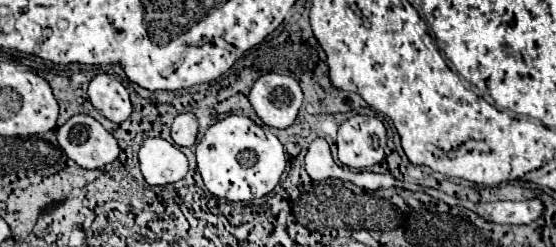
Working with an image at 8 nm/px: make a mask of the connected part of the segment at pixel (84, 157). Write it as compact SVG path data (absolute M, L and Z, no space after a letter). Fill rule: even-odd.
M73 115L57 129L57 141L67 157L83 169L103 169L119 155L115 137L89 115Z

